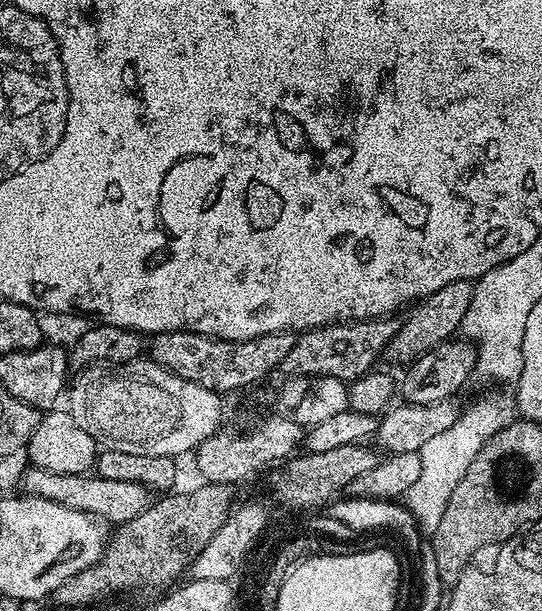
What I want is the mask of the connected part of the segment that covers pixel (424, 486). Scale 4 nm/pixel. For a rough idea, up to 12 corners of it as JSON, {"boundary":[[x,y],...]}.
{"boundary":[[492,400],[461,411],[420,448],[406,494],[431,538],[454,486],[506,417]]}

